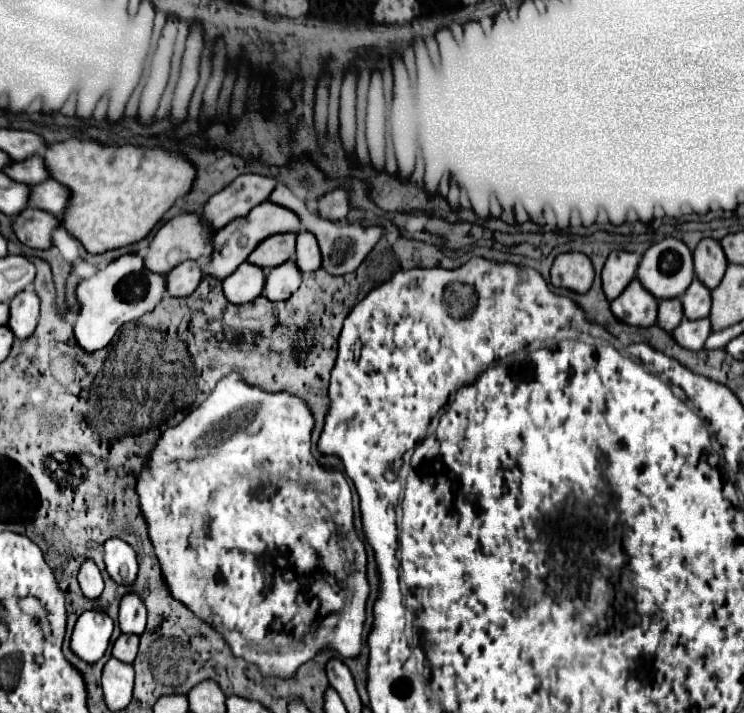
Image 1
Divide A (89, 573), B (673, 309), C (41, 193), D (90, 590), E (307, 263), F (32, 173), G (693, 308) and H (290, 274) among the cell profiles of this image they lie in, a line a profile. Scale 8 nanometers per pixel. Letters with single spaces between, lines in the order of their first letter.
A D
B
C
E
F
G
H

